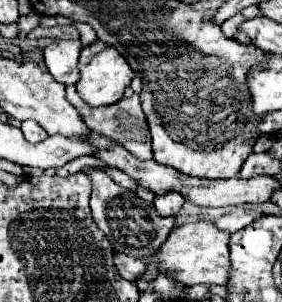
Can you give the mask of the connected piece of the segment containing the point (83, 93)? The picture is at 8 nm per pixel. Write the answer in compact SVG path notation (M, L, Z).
M97 40L93 42L91 46L85 46L81 50L81 56L79 56L79 82L75 84L77 86L77 92L79 96L89 104L89 106L107 106L107 104L115 104L123 98L123 90L129 86L131 78L135 76L131 66L125 62L125 58L109 44Z

